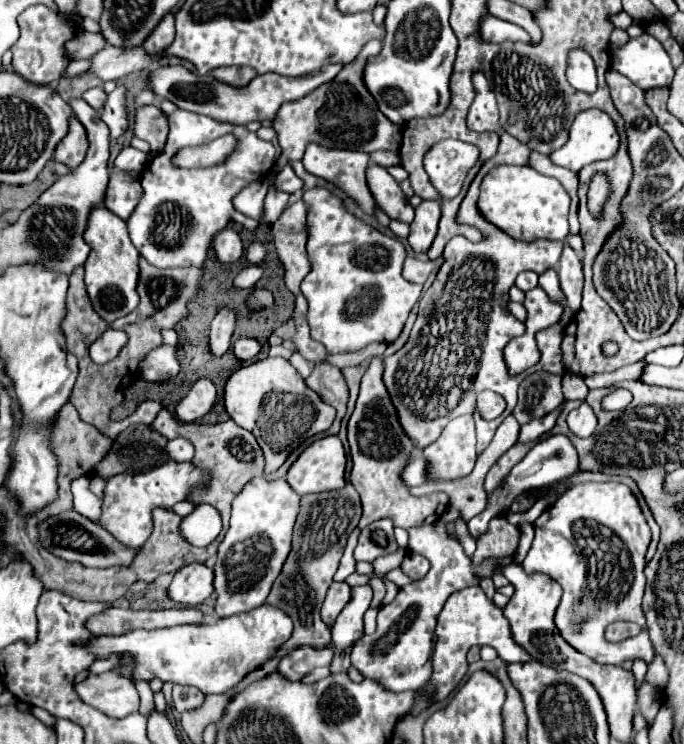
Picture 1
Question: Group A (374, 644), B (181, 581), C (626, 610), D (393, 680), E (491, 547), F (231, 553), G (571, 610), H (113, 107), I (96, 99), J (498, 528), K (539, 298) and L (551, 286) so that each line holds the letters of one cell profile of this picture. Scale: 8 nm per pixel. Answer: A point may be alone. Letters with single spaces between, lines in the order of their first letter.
A D
B
C G
E J
F
H
I
K
L

